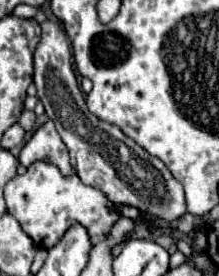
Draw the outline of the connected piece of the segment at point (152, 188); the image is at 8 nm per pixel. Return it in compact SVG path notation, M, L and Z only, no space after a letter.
M55 21L41 23L41 39L33 59L35 59L33 79L37 85L37 97L45 105L47 117L55 123L57 133L67 145L71 165L79 175L79 179L85 185L101 189L109 201L117 205L133 205L143 213L149 213L163 221L173 221L185 215L187 207L183 187L165 167L165 163L149 155L119 127L89 115L83 91L73 73L71 45L59 23Z

